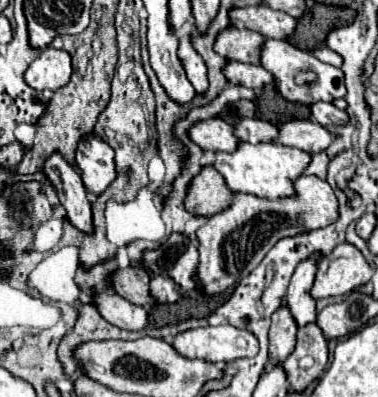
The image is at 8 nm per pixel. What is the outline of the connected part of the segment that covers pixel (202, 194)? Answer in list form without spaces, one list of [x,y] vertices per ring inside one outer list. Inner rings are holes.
[[[206,166],[190,184],[186,208],[196,216],[206,218],[226,210],[232,198],[234,192],[226,188],[226,180],[222,180],[222,174],[214,166]]]

